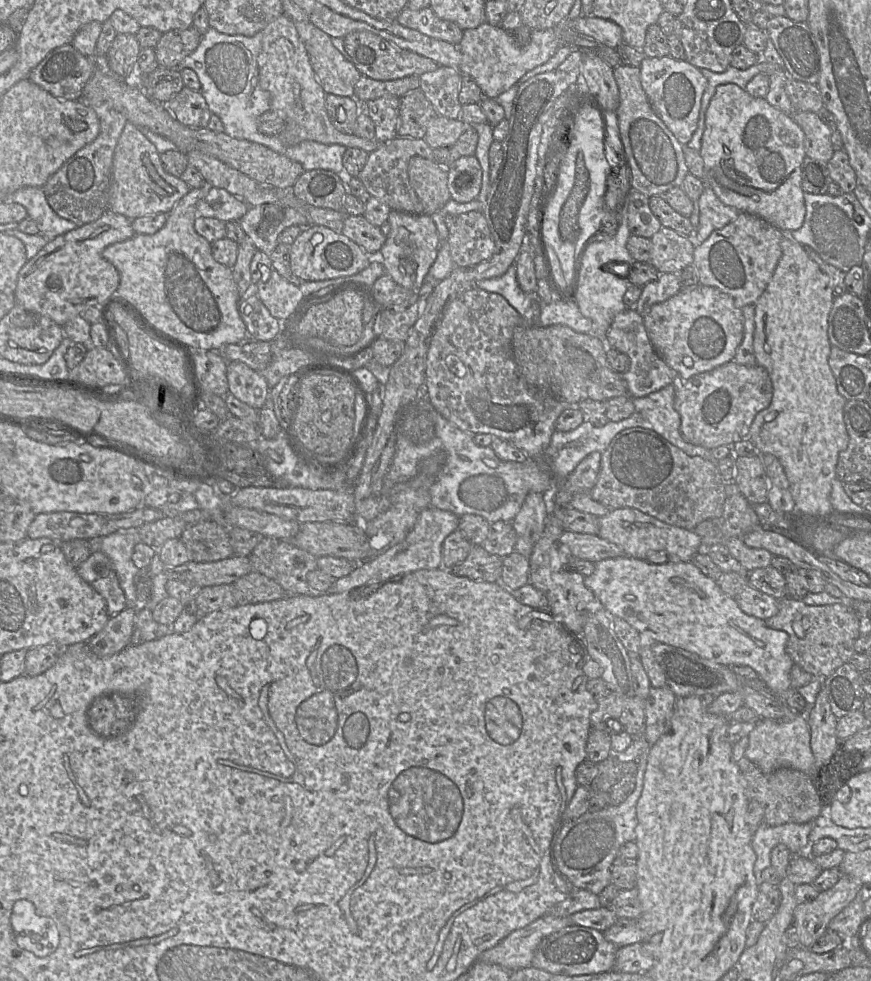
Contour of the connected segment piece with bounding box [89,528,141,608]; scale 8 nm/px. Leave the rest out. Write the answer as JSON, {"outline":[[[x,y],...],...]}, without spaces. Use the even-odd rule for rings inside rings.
{"outline":[[[137,528],[121,529],[103,537],[89,539],[91,553],[101,551],[110,558],[124,591],[127,606],[135,608],[139,608],[136,576],[140,569],[134,564],[132,555],[139,542],[141,538]]]}

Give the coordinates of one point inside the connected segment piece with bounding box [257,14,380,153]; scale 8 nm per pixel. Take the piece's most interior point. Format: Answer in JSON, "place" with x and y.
{"place":[285,71]}

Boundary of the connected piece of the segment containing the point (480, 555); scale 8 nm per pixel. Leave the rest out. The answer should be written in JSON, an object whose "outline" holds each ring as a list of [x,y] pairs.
{"outline":[[[482,545],[473,546],[467,558],[455,565],[451,571],[461,577],[475,581],[500,583],[503,558],[488,553]]]}

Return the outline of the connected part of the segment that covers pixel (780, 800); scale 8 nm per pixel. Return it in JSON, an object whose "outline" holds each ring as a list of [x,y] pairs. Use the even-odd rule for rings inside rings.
{"outline":[[[743,737],[732,745],[732,757],[744,781],[745,793],[749,800],[758,801],[764,809],[763,822],[769,826],[786,823],[804,824],[813,822],[822,813],[822,806],[816,789],[808,775],[791,768],[780,768],[772,773],[762,772],[745,756],[748,737]]]}

